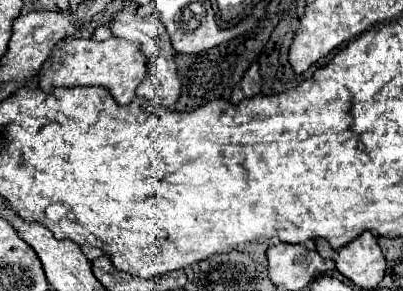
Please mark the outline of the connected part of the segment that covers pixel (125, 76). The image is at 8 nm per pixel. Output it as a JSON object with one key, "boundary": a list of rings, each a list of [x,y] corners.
{"boundary":[[[69,37],[53,47],[53,55],[45,61],[37,77],[41,89],[51,89],[51,85],[101,85],[107,87],[117,101],[129,105],[135,97],[135,89],[147,75],[149,65],[145,61],[145,55],[141,53],[141,47],[133,41],[117,37],[109,37],[105,41]]]}

